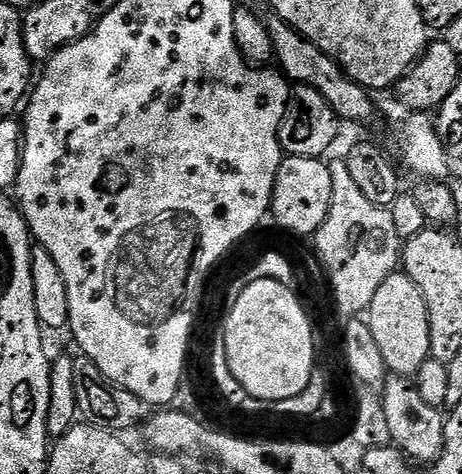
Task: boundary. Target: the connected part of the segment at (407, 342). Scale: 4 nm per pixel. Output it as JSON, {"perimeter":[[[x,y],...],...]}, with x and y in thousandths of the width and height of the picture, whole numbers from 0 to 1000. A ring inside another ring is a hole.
{"perimeter":[[[872,570],[848,574],[835,595],[818,603],[818,620],[810,620],[810,637],[801,637],[792,673],[803,700],[818,713],[818,738],[827,755],[835,755],[840,778],[861,793],[898,795],[903,776],[913,772],[931,738],[931,671],[922,658],[922,629],[913,629],[913,612],[896,603],[892,589]]]}

